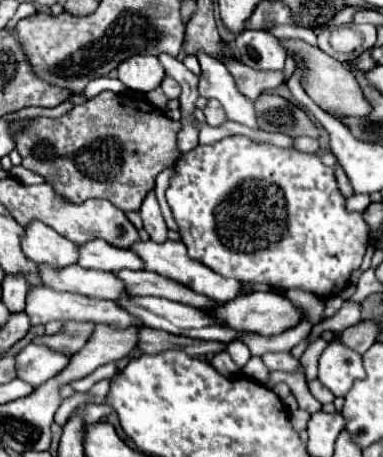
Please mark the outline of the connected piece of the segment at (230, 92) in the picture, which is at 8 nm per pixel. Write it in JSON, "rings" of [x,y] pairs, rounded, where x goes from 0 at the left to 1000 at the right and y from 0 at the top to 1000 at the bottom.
{"rings":[[[530,109],[514,114],[514,131],[525,140],[520,210],[572,219],[577,232],[587,236],[598,263],[640,271],[661,284],[676,284],[661,223],[619,197],[614,171],[598,162],[587,140],[577,131],[535,118]]]}

